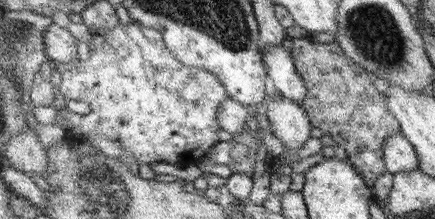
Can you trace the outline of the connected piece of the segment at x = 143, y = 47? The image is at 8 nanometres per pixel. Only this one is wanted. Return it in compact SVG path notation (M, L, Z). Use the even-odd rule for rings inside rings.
M135 21L119 24L114 29L100 29L100 33L94 34L90 49L91 56L85 62L54 63L62 77L58 93L63 94L66 100L84 101L91 107L91 112L85 116L72 115L63 110L58 113L56 125L65 129L67 137L80 141L103 134L117 140L126 152L132 152L139 164L149 165L157 161L183 168L197 166L201 158L221 142L217 135L217 129L221 128L217 114L222 103L231 98L227 88L214 73L179 61L165 45L160 31Z

